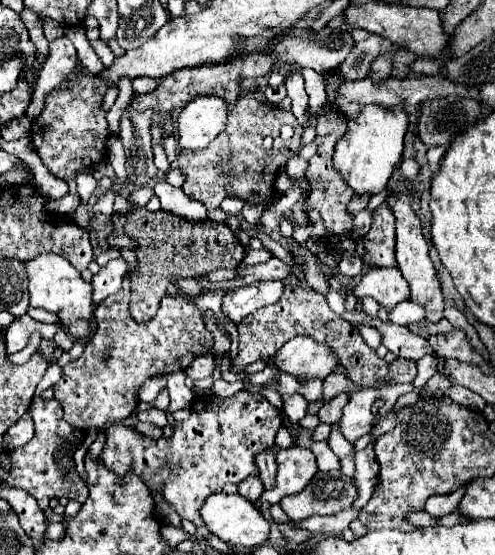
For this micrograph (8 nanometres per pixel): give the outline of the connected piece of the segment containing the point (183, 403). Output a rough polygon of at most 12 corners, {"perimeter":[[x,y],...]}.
{"perimeter":[[185,372],[167,376],[171,382],[171,404],[173,414],[193,404],[193,392],[185,386]]}

